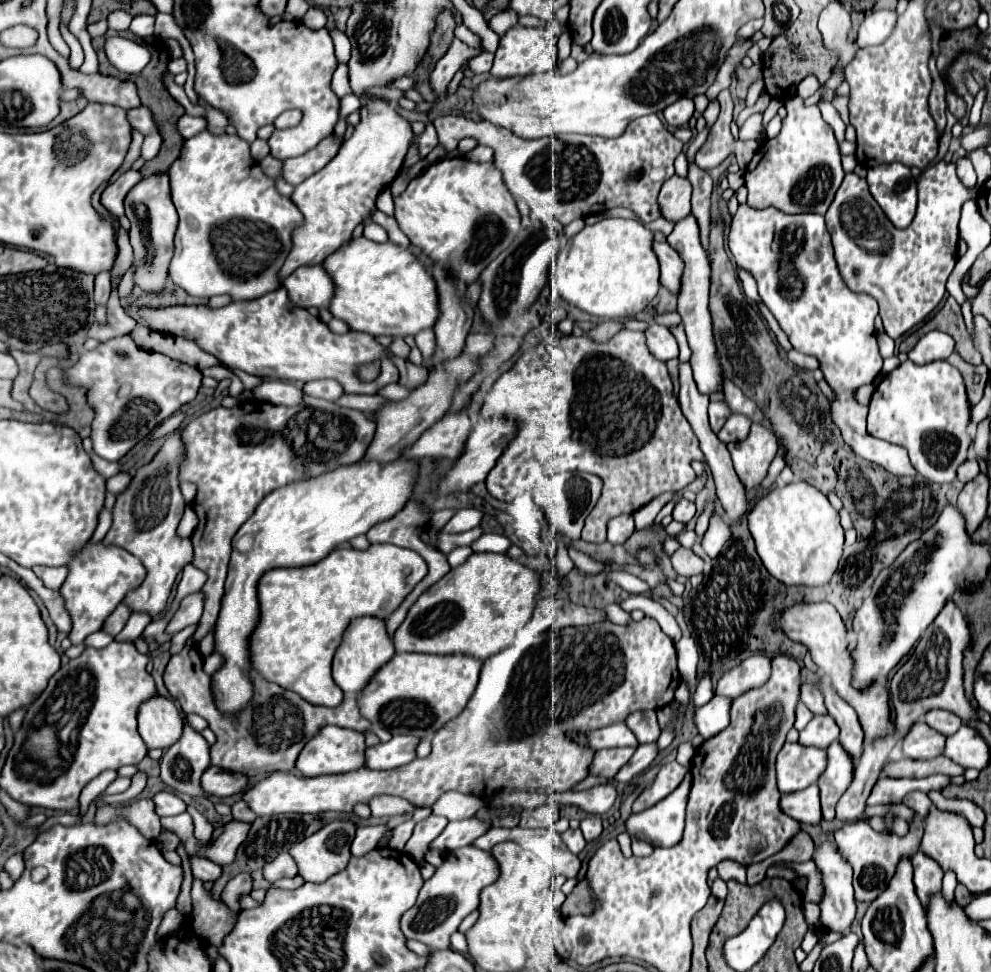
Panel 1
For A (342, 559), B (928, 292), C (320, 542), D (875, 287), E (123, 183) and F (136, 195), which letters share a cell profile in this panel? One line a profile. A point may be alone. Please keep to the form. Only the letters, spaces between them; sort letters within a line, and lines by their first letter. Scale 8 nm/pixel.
A
B D
C
E
F

